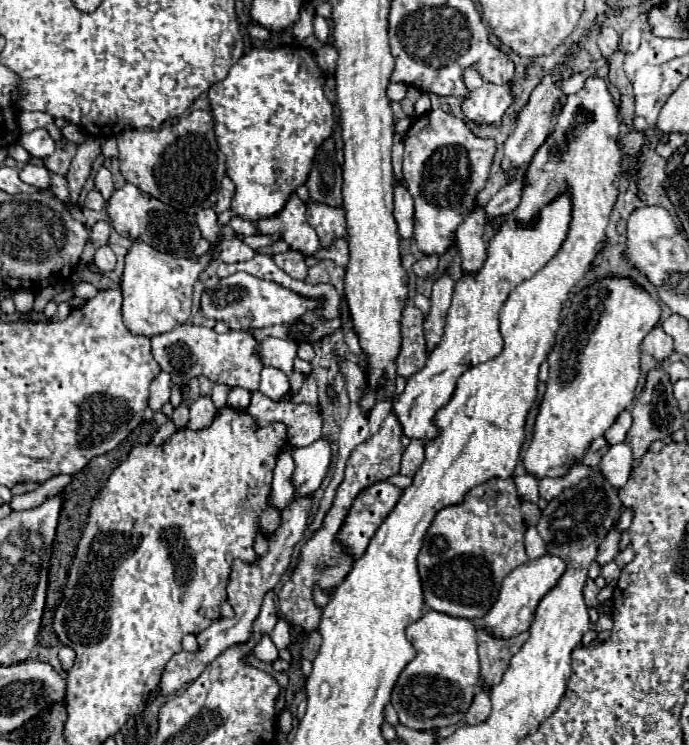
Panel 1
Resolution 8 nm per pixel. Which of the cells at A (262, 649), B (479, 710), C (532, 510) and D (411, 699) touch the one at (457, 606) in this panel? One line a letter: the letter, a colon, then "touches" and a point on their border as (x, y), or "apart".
A: apart
B: apart
C: touches (522, 514)
D: touches (449, 615)

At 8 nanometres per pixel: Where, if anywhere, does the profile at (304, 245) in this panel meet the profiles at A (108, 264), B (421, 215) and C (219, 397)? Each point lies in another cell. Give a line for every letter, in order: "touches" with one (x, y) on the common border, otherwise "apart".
A: apart
B: apart
C: apart

